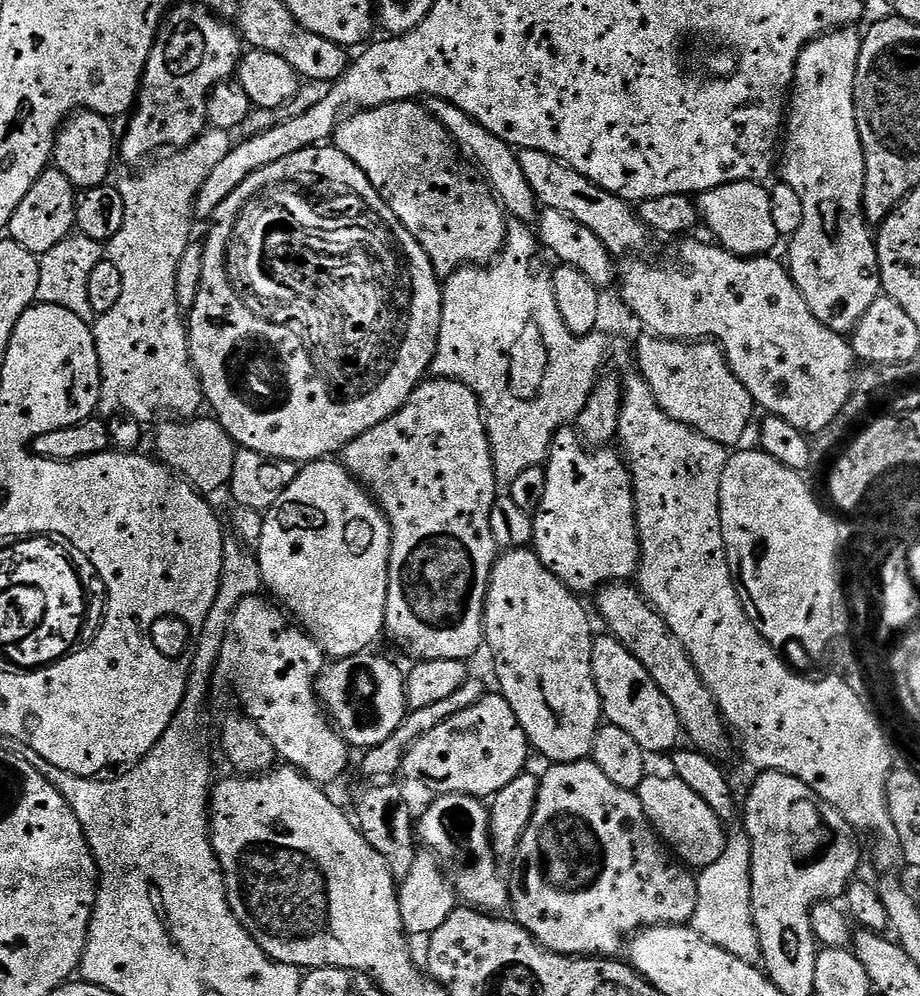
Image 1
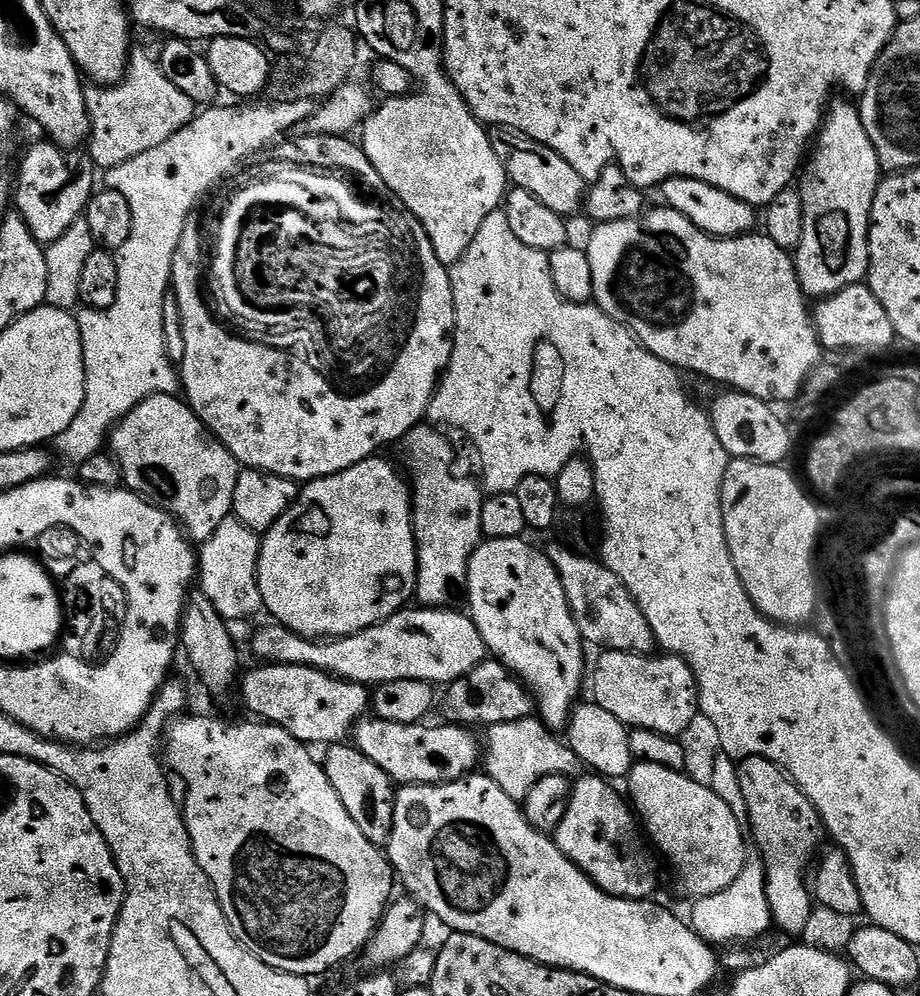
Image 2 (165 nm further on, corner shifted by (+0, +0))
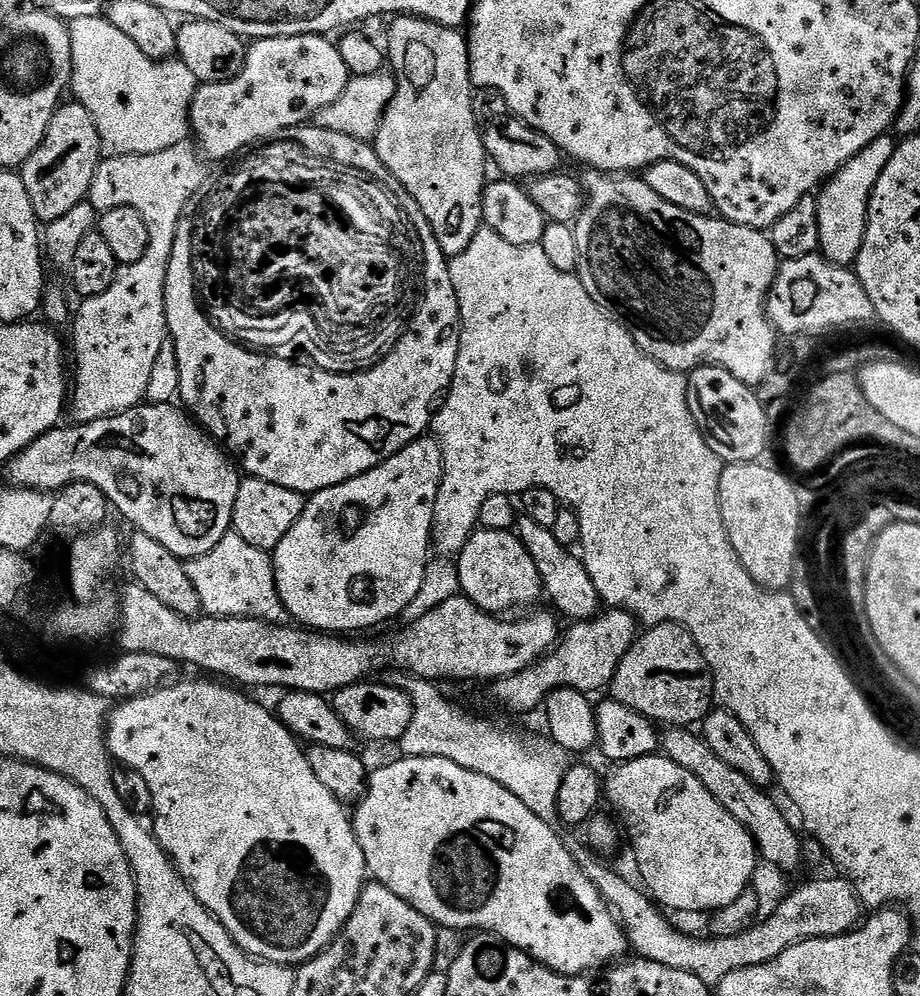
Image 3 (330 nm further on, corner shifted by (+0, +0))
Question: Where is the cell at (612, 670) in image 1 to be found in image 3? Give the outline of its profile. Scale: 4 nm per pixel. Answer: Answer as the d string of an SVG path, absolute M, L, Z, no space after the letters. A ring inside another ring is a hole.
M653 624L637 635L626 658L622 658L610 696L657 726L691 729L713 711L712 671L698 642L681 624Z

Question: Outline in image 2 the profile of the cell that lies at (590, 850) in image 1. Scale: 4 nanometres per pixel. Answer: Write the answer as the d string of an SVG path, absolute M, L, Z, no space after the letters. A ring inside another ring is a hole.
M584 774L573 783L572 796L568 799L568 809L562 822L556 827L554 839L558 850L570 858L589 878L612 896L620 896L623 900L647 900L655 897L656 887L660 884L660 876L656 873L656 864L652 861L654 852L646 843L645 833L638 823L638 817L623 795L619 796L603 776Z

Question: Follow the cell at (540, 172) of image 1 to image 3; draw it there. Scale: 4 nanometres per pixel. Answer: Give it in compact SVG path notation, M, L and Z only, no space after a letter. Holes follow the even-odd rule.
M488 94L485 100L477 99L476 123L480 125L480 137L484 143L484 150L488 153L489 161L501 168L505 177L517 182L527 182L534 176L545 176L557 171L561 167L562 153L550 138L541 132L535 132L530 125L513 116L508 111L508 103L499 94Z

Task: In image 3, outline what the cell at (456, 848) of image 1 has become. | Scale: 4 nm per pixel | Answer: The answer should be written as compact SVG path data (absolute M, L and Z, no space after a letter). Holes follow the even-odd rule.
M401 755L393 764L384 764L381 768L373 767L368 778L368 789L359 804L351 813L352 829L358 838L358 846L362 846L362 854L366 858L368 875L375 883L386 886L398 898L410 902L414 910L426 914L432 923L440 928L456 928L463 934L487 934L496 936L501 942L512 948L522 950L545 964L550 970L561 972L563 976L583 976L607 969L609 966L623 961L629 955L630 945L624 934L624 925L620 923L615 911L604 901L604 895L590 882L587 874L580 869L571 851L560 841L560 836L551 827L549 821L543 820L534 810L522 806L519 798L514 798L506 786L498 786L494 778L485 778L482 774L474 774L474 770L466 770L466 766L458 766L458 762L450 762L450 758L426 758L425 756Z

